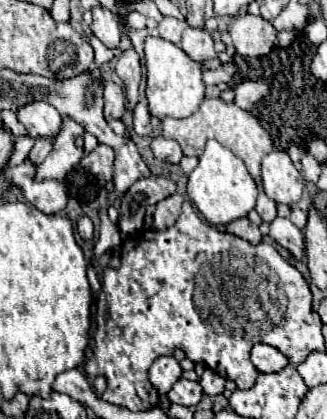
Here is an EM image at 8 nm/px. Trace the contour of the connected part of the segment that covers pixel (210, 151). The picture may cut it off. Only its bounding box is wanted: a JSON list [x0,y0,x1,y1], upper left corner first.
[187,140,257,226]

